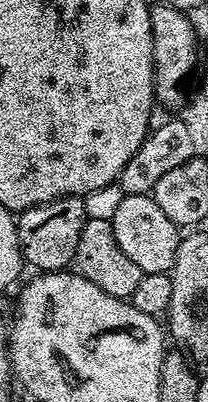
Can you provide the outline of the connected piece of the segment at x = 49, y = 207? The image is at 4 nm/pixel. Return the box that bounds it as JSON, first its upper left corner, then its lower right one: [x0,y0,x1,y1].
[16,196,87,272]

